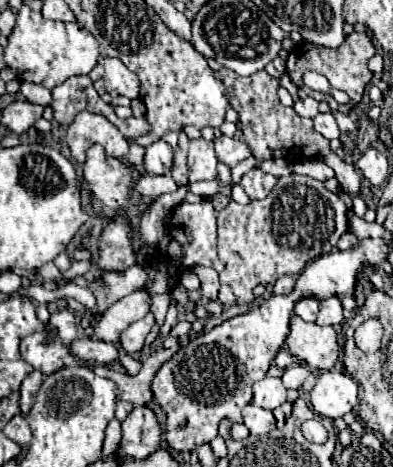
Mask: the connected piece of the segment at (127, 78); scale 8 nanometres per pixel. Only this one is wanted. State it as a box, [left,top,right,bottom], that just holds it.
[100,58,140,98]

